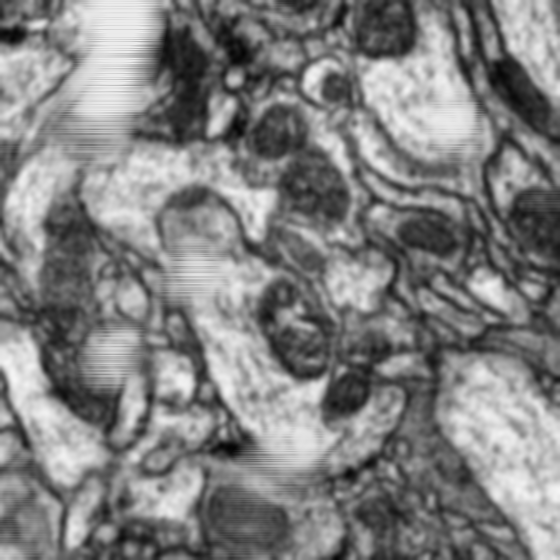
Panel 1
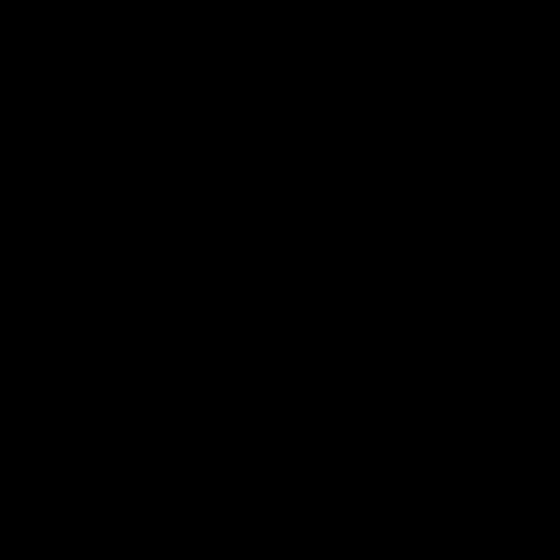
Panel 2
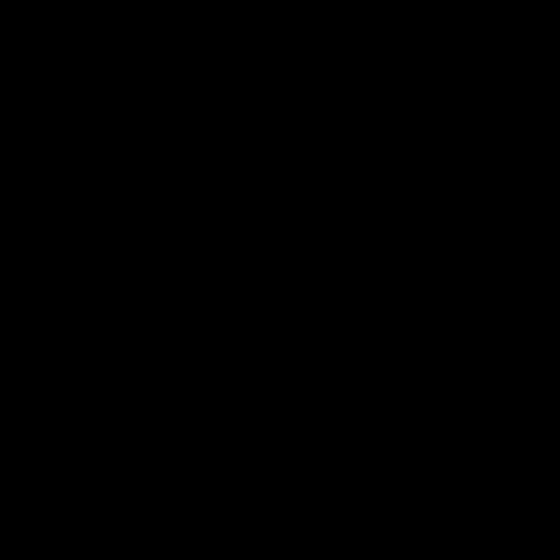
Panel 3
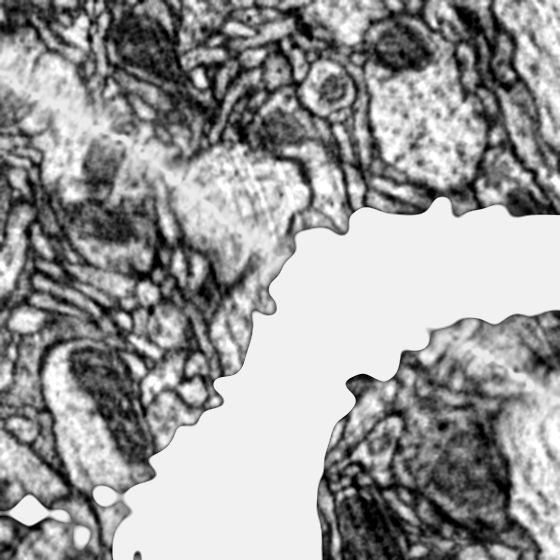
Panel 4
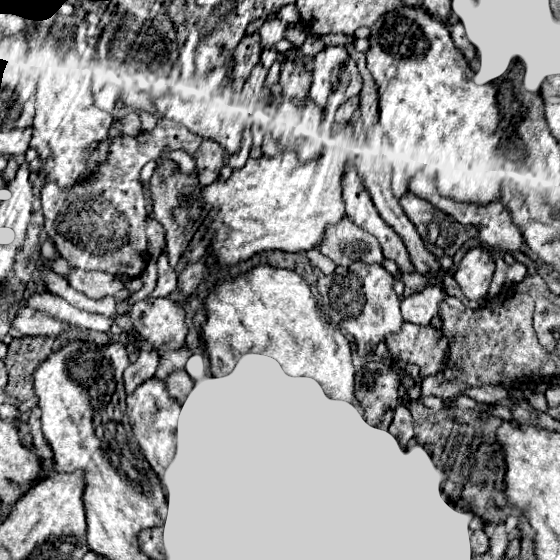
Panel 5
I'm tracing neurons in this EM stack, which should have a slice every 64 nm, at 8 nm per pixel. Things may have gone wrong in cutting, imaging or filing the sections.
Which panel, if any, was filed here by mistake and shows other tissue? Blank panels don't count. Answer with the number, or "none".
none

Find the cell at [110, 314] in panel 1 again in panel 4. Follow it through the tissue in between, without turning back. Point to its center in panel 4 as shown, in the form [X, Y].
[147, 293]

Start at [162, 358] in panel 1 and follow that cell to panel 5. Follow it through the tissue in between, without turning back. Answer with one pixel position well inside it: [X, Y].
[180, 387]

